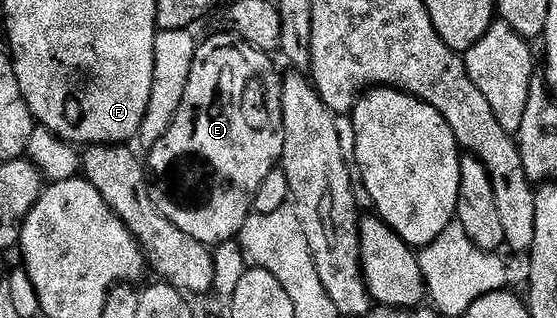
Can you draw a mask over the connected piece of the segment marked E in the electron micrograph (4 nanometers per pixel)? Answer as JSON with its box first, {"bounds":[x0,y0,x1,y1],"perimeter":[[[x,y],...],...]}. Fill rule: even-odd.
{"bounds":[145,34,285,245],"perimeter":[[[226,34],[227,35],[215,35],[212,39],[205,40],[204,43],[202,40],[202,42],[196,46],[193,69],[189,73],[189,85],[185,85],[185,97],[181,97],[181,109],[177,109],[177,117],[173,117],[173,125],[169,125],[165,137],[161,137],[150,146],[149,151],[151,151],[151,156],[146,156],[145,159],[150,174],[154,176],[154,178],[155,175],[159,178],[156,183],[154,180],[153,186],[151,187],[151,196],[157,205],[157,209],[161,209],[161,213],[165,217],[169,217],[169,221],[173,221],[173,225],[177,225],[177,229],[181,229],[181,233],[189,233],[189,237],[193,237],[197,241],[208,245],[229,243],[238,236],[239,231],[245,225],[245,221],[253,214],[257,188],[261,185],[261,181],[265,181],[265,177],[269,177],[269,173],[280,166],[283,158],[283,146],[285,145],[283,110],[281,109],[281,89],[283,88],[281,71],[275,68],[275,63],[271,60],[274,58],[272,58],[268,52],[259,51],[255,47],[250,47],[234,34]],[[183,162],[192,163],[197,170],[203,171],[203,175],[207,179],[167,179],[171,175],[171,170],[173,170],[178,163]]]}

